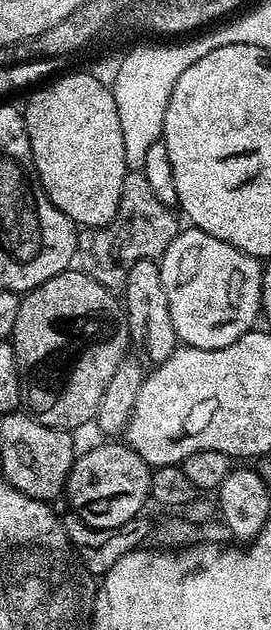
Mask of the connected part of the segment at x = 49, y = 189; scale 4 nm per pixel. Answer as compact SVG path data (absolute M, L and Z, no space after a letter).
M89 71L60 77L45 83L50 85L42 84L37 90L42 89L31 94L29 102L23 105L33 166L43 191L56 209L63 211L63 215L71 218L78 227L97 229L115 219L119 195L123 191L123 179L127 172L123 155L123 131L119 128L119 111L115 107L112 88L99 83Z

